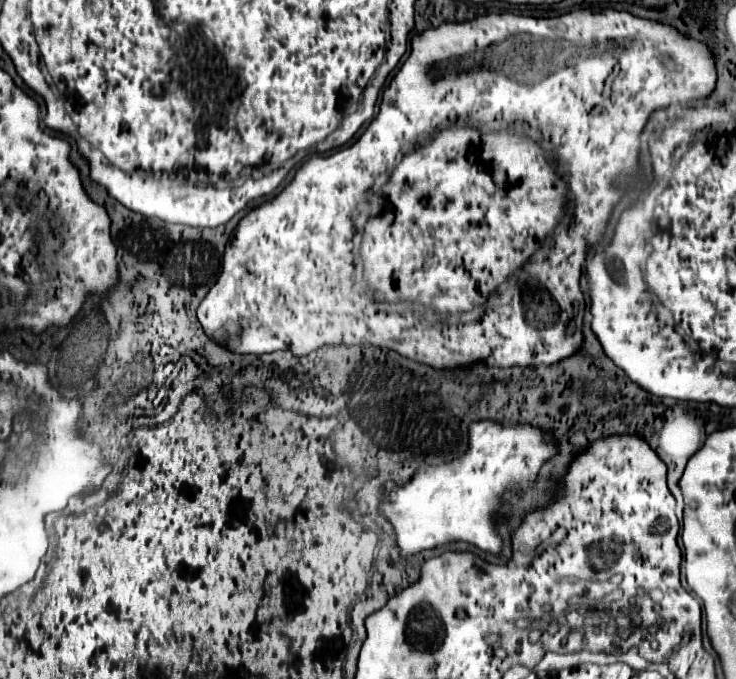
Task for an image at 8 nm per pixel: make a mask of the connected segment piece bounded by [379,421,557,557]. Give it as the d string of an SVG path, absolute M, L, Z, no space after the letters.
M493 421L471 423L469 451L461 459L419 469L403 487L395 487L395 483L385 485L379 511L393 523L401 555L409 557L447 541L467 541L499 555L501 539L491 521L491 515L501 505L499 497L509 489L515 491L517 485L535 481L541 465L555 455L555 445L555 437L549 431L539 431L531 425L503 427Z

